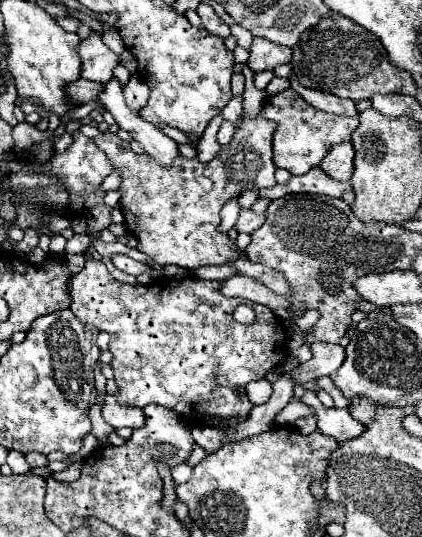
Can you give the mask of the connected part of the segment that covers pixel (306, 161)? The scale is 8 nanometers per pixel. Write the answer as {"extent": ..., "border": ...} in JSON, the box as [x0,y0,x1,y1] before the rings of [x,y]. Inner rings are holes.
{"extent":[261,89,359,175],"border":[[[293,89],[269,95],[263,103],[261,117],[269,117],[269,121],[277,123],[277,129],[273,133],[273,161],[277,167],[287,169],[291,175],[303,175],[309,169],[317,167],[331,151],[331,147],[349,141],[351,131],[359,125],[359,117],[327,113],[311,107]]]}

